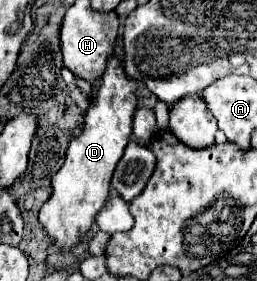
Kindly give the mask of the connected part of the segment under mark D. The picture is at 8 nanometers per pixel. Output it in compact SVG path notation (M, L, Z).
M112 53L100 81L94 83L90 107L84 115L84 129L70 141L62 169L52 177L52 197L40 209L40 225L62 251L74 249L74 245L90 231L96 213L104 207L112 173L132 133L136 103L136 83L128 79L122 61Z

